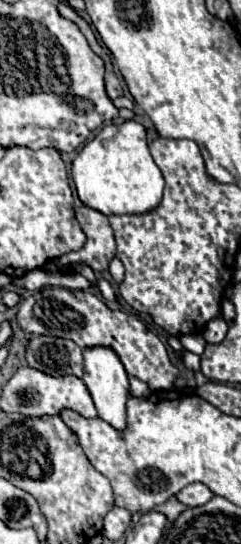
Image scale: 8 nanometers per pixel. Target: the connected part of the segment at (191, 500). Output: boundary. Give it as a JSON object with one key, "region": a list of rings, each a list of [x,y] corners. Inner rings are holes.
{"region":[[[193,482],[193,484],[187,484],[179,494],[177,494],[177,500],[183,502],[185,506],[201,506],[205,502],[209,502],[213,496],[213,492],[201,484],[201,482]]]}

